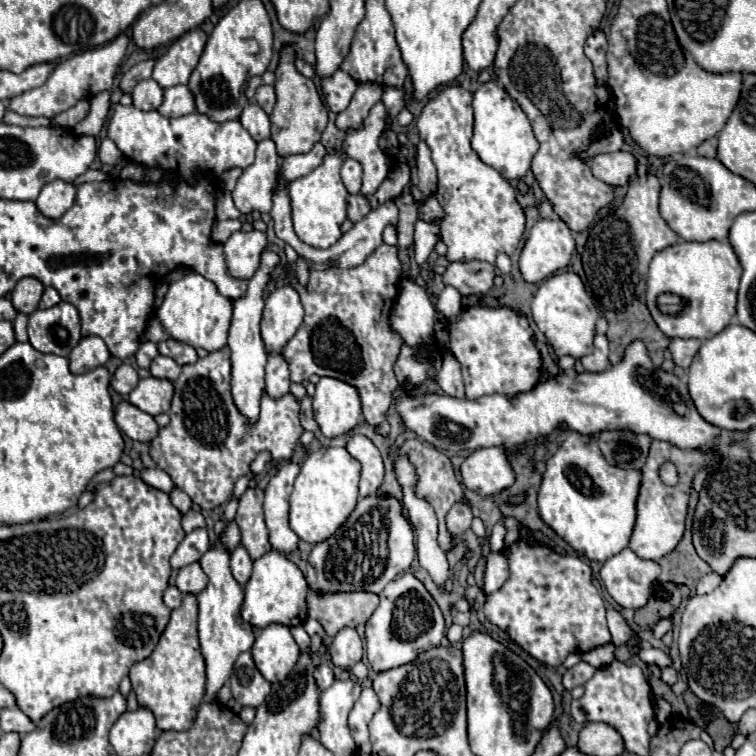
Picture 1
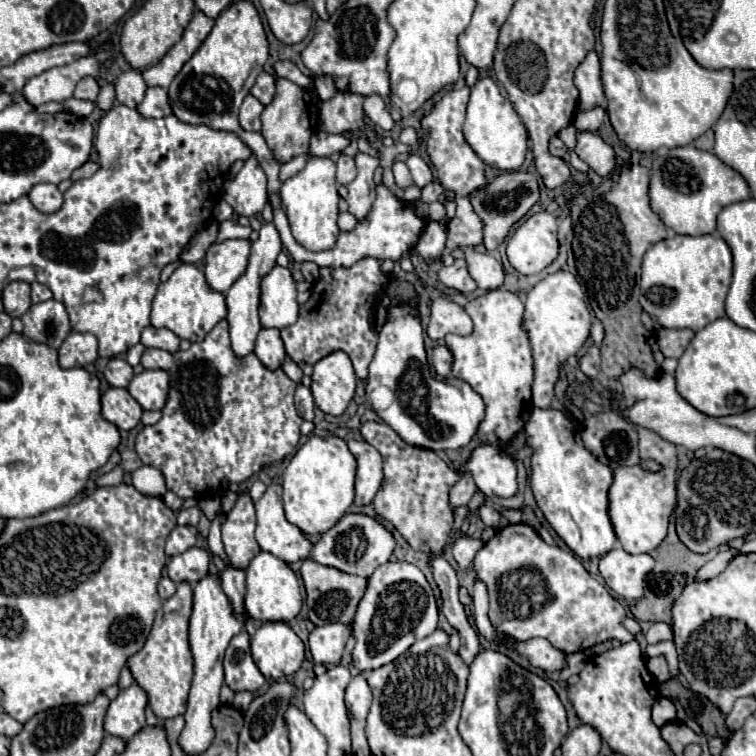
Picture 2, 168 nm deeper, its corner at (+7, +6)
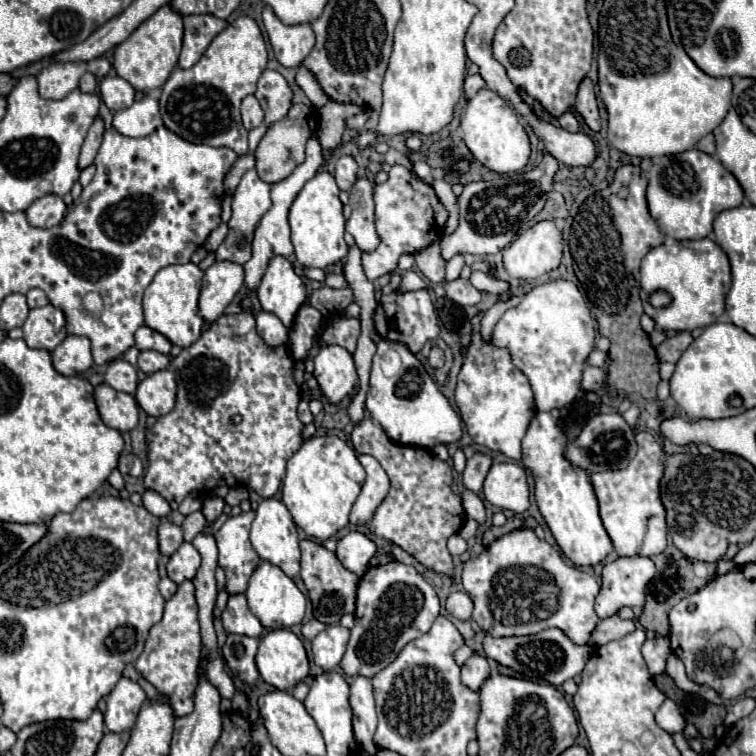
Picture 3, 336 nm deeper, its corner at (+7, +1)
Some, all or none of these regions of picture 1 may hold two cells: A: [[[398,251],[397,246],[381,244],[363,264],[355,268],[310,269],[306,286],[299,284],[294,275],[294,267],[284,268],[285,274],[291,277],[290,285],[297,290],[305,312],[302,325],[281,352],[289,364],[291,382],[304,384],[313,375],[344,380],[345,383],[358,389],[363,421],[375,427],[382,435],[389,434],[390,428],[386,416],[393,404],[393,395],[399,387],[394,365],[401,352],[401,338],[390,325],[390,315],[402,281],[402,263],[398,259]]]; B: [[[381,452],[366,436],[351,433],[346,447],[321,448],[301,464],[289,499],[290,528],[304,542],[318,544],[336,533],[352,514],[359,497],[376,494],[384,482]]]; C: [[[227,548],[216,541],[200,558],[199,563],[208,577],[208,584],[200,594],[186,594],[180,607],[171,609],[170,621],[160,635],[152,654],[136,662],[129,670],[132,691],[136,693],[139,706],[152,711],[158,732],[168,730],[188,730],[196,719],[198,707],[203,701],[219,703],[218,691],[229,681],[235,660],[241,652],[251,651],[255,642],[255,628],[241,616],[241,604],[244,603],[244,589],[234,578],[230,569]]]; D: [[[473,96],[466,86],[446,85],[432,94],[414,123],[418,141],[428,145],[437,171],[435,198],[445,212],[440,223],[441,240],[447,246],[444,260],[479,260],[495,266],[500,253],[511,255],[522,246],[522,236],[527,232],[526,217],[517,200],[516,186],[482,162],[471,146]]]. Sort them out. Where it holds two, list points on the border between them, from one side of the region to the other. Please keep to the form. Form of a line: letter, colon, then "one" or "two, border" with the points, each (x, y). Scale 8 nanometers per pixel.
A: one
B: two, border (345, 447), (360, 464), (358, 477), (359, 496)
C: two, border (197, 595), (197, 640), (205, 671), (203, 700)
D: one

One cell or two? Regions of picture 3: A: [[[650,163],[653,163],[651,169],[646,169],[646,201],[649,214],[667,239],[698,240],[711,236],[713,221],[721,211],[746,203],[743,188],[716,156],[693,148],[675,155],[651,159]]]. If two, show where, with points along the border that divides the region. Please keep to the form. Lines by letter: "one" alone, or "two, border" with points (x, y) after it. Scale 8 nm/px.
A: one

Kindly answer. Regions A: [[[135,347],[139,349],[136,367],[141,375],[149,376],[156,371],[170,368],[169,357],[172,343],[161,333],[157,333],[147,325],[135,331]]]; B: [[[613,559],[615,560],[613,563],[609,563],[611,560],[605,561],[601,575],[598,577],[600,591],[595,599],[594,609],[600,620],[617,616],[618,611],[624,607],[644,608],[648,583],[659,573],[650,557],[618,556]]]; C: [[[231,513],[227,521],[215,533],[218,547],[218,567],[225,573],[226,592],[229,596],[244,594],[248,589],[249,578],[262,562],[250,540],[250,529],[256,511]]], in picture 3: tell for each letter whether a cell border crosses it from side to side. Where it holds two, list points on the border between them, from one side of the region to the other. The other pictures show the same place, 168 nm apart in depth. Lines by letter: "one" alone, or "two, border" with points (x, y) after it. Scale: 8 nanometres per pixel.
A: two, border (140, 352), (152, 349), (168, 356)
B: one
C: one

